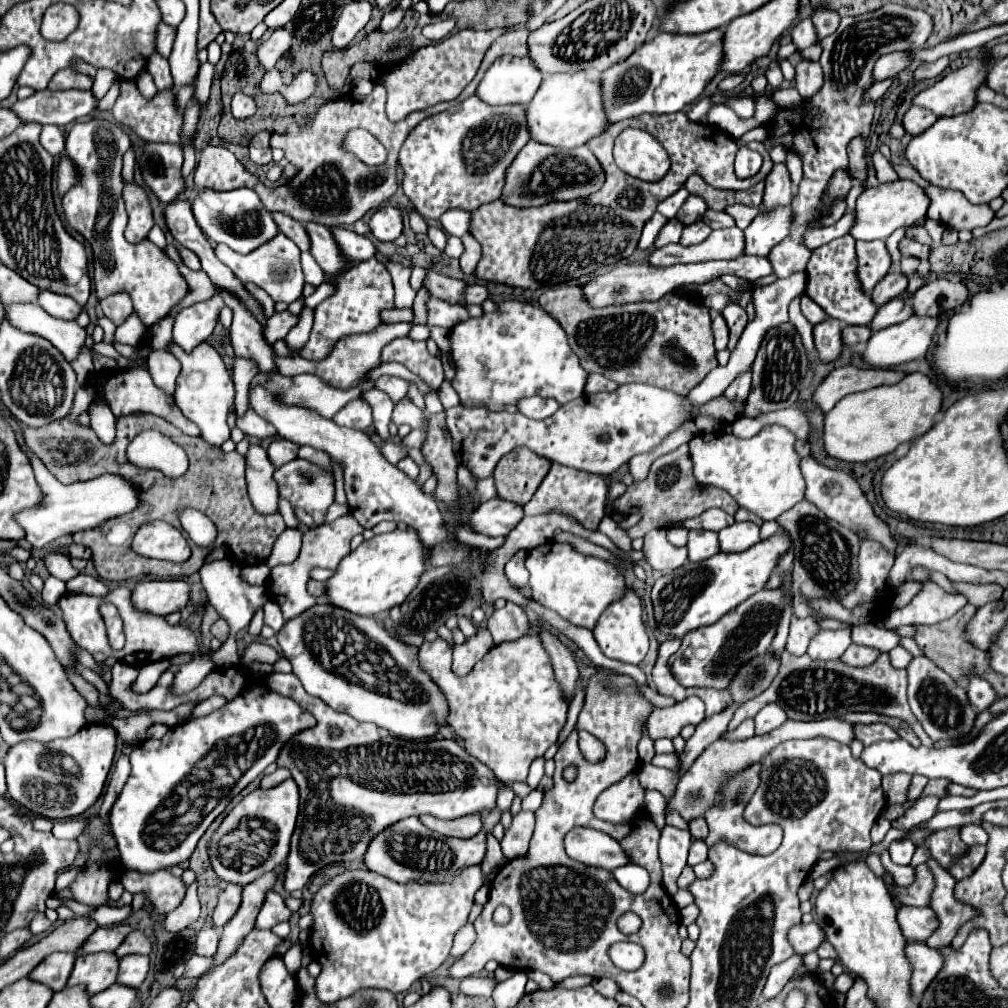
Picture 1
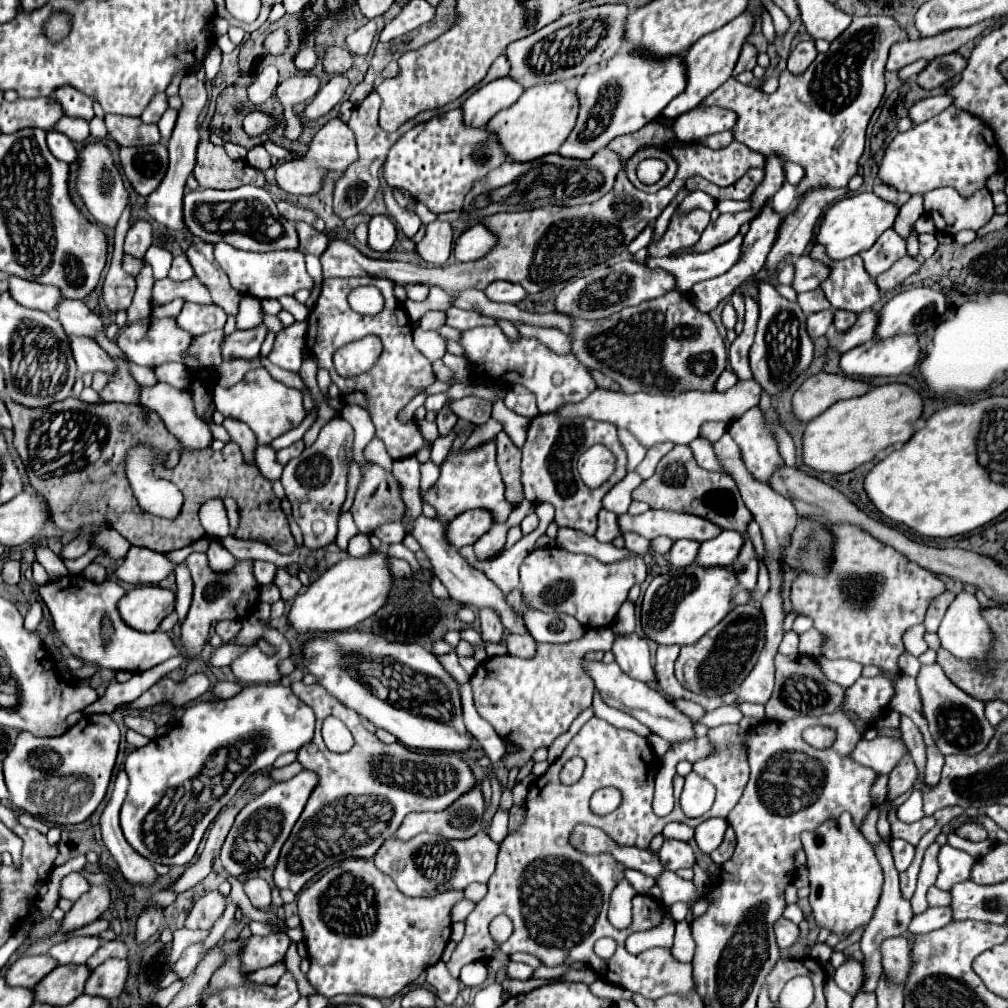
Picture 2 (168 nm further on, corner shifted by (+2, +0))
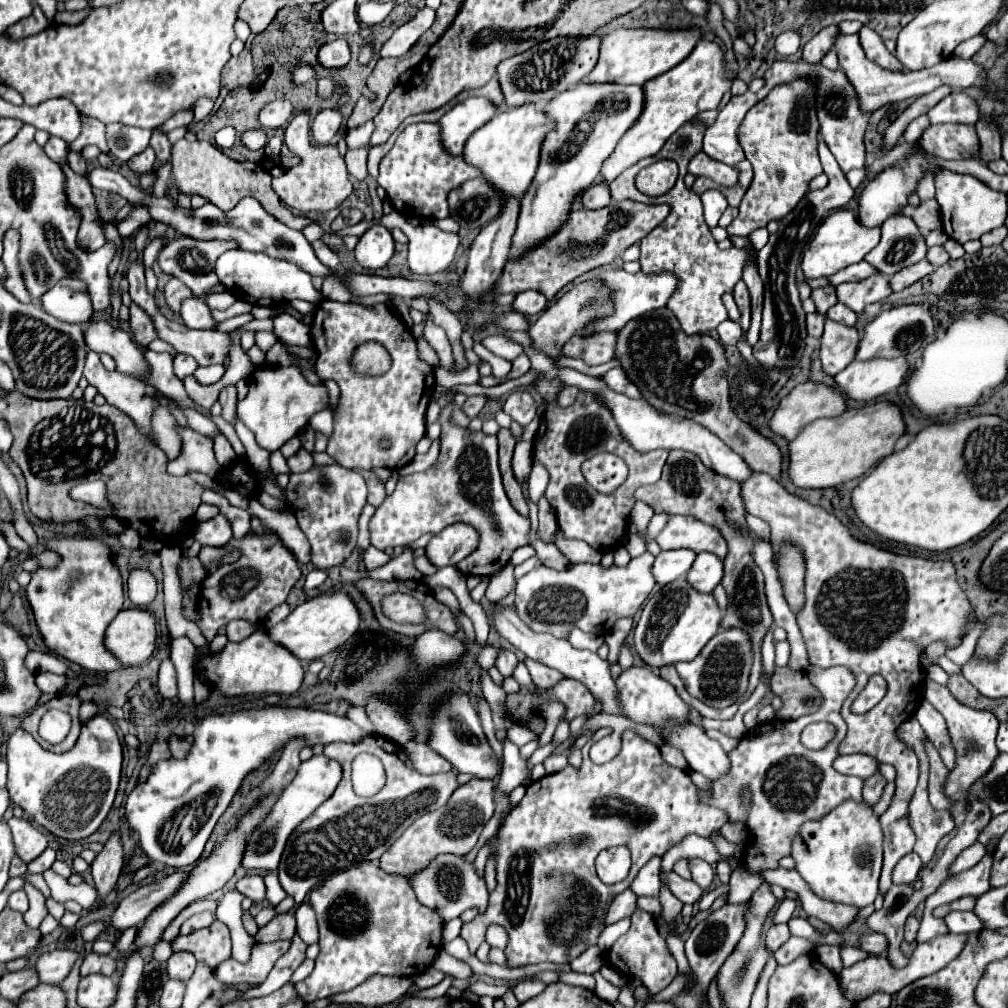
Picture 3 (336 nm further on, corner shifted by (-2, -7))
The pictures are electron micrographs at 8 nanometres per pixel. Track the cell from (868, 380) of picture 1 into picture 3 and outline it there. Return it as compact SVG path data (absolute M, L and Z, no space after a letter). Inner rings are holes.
M803 382L803 384L797 384L797 386L779 402L777 410L773 412L773 416L771 416L771 420L769 420L769 428L771 428L775 434L783 436L787 442L791 442L805 424L811 424L811 422L817 420L817 418L835 418L835 416L843 414L845 410L847 410L845 398L843 398L837 390L833 390L833 388L825 386L825 384Z

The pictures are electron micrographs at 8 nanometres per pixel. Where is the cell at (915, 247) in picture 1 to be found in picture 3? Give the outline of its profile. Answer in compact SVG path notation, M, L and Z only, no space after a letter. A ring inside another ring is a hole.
M925 172L925 176L917 184L917 196L921 200L933 198L935 196L935 186L933 186L933 172Z

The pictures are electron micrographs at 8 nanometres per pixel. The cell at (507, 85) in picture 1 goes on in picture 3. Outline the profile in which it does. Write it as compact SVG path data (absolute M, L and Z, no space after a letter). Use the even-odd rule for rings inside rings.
M465 98L457 102L437 122L441 146L451 156L459 156L469 132L475 132L475 128L491 120L493 114L497 114L497 108L485 98Z

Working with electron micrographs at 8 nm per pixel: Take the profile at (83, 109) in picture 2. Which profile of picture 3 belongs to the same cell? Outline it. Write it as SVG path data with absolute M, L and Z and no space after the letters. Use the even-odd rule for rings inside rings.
M81 116L81 118L83 118L81 136L75 142L67 144L67 152L71 152L71 150L83 150L89 144L97 146L103 154L109 152L107 142L105 142L105 124L99 122L99 120L95 120L95 118L87 118L87 116Z

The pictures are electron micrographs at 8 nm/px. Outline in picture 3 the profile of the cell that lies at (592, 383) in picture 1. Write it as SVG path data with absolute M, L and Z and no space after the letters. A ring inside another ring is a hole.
M613 368L613 370L609 370L609 372L603 376L603 380L605 380L607 386L609 386L611 390L615 390L615 392L627 394L627 396L631 396L631 398L639 398L639 396L641 396L639 390L637 390L637 386L627 378L627 374L625 374L623 368Z

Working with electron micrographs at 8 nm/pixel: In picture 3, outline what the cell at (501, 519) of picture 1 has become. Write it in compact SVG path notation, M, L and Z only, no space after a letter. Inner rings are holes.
M453 524L435 534L425 546L425 556L437 568L455 566L477 548L477 532L469 524Z

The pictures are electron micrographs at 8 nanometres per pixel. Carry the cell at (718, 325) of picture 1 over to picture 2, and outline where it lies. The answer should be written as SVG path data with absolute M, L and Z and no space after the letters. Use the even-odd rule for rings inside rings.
M727 303L727 305L723 307L723 313L721 313L721 317L723 317L723 325L725 325L725 329L727 329L727 331L735 329L737 315L735 315L735 309L733 309L733 305L731 305L731 303Z

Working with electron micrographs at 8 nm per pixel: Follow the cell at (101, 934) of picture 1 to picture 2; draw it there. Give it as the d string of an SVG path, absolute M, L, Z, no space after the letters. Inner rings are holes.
M69 937L67 941L61 941L49 949L49 955L59 961L59 965L67 963L87 963L87 959L101 947L99 937Z

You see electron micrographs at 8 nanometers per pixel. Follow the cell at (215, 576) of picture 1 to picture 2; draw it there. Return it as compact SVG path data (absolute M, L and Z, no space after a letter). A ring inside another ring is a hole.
M217 541L211 543L211 547L207 551L207 559L209 559L209 567L215 573L229 573L237 565L237 559L227 549L223 549L223 545Z

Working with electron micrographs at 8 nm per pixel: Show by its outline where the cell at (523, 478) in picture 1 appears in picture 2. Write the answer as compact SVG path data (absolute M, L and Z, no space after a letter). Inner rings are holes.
M499 433L497 439L497 465L505 483L505 497L511 505L519 505L523 501L523 485L521 485L521 449L513 445L507 433Z

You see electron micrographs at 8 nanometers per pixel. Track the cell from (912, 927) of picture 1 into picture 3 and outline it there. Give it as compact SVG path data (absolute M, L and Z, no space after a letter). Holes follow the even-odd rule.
M951 912L945 916L945 924L951 932L977 932L985 928L975 912Z

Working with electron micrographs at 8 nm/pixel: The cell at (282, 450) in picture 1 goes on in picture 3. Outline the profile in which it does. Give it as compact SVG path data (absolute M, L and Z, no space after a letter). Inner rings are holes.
M301 448L297 454L293 454L291 458L287 458L287 464L289 464L291 472L295 472L295 474L307 472L313 466L313 456L305 448Z

